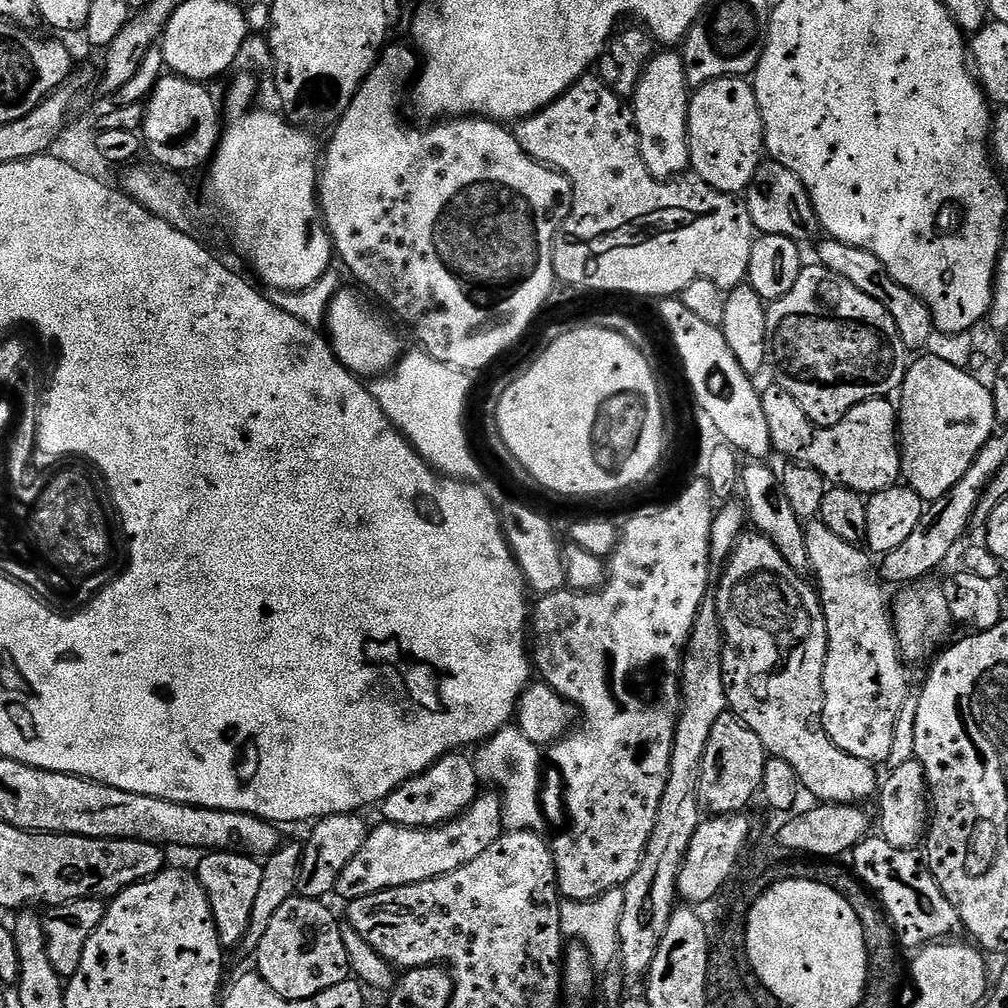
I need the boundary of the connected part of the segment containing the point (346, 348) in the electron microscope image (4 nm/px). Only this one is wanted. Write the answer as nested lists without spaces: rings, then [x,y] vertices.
[[[340,290],[333,296],[326,317],[326,336],[342,366],[361,378],[376,378],[395,369],[402,356],[400,340],[392,333],[391,326],[359,296],[361,293],[356,292]]]

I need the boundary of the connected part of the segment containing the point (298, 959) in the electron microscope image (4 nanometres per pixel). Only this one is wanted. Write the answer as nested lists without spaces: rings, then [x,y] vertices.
[[[297,894],[282,902],[274,918],[270,918],[262,942],[254,949],[254,968],[274,994],[287,1000],[315,1001],[322,990],[349,979],[348,955],[340,933],[342,924],[324,904],[327,903],[323,899],[311,900]]]

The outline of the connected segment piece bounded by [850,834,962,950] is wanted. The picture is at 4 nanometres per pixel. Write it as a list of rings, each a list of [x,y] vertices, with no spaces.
[[[869,835],[857,848],[853,848],[850,859],[856,869],[855,875],[878,897],[883,909],[888,913],[896,936],[913,944],[918,950],[929,942],[940,942],[951,932],[960,932],[962,925],[958,910],[950,906],[946,894],[933,878],[921,853],[913,849],[899,849],[879,835]]]

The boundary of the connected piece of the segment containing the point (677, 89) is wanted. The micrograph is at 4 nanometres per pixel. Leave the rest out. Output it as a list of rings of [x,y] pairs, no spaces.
[[[660,50],[653,55],[640,76],[636,92],[630,97],[632,117],[636,120],[638,146],[642,154],[642,162],[646,170],[656,180],[674,180],[689,171],[692,159],[688,145],[688,101],[690,99],[690,85],[684,73],[684,58],[676,50]]]

